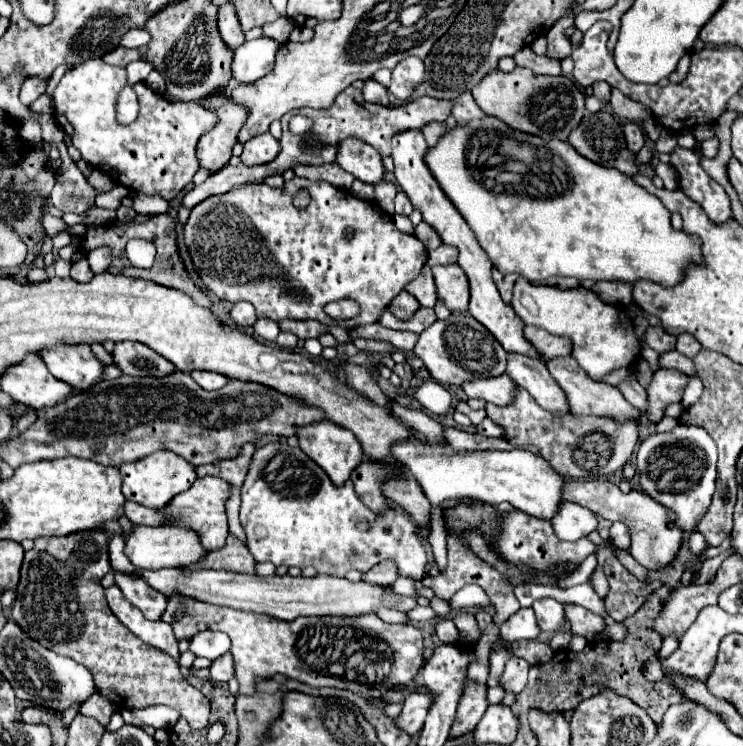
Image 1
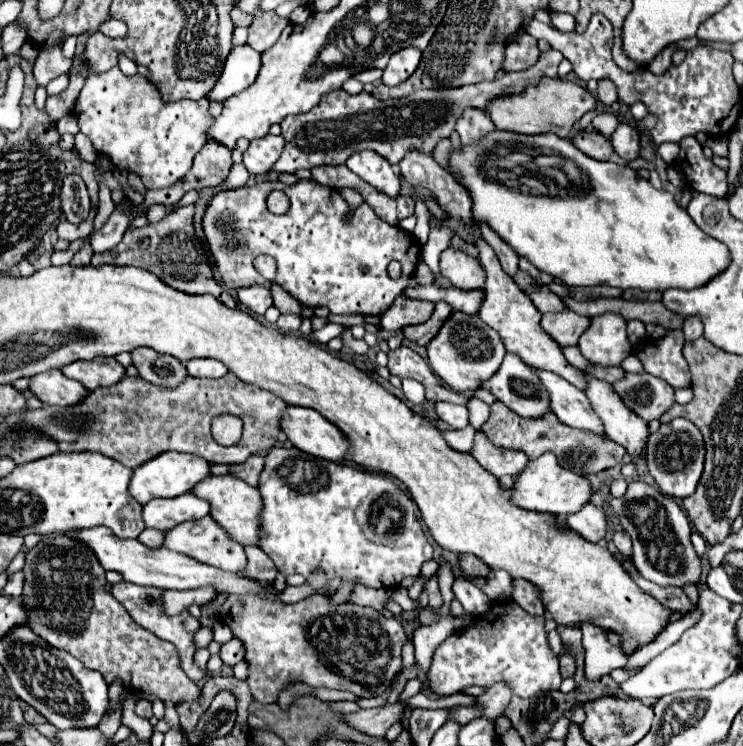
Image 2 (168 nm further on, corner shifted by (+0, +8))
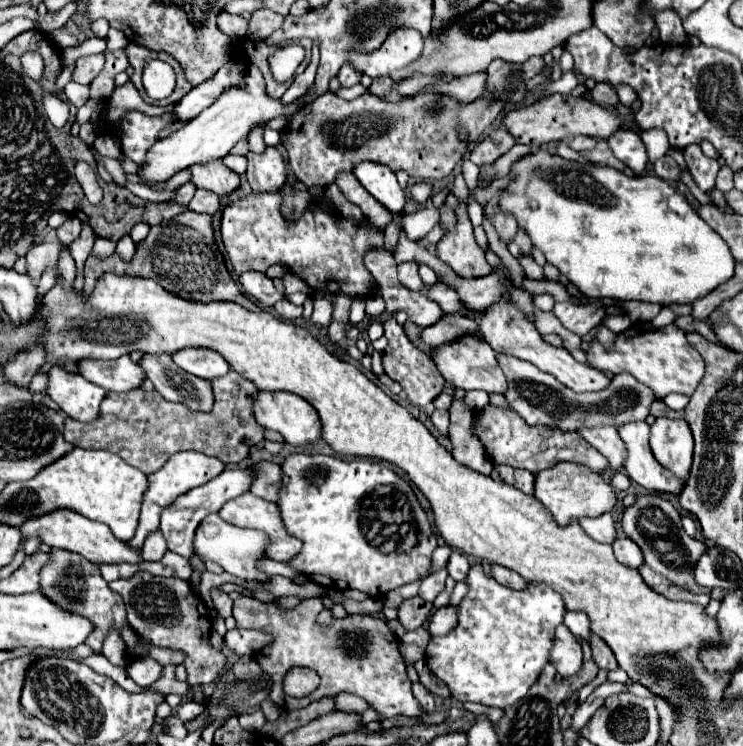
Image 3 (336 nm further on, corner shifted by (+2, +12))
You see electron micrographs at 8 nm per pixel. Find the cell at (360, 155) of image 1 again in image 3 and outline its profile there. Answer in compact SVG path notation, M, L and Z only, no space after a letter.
M360 162L354 166L354 176L358 182L390 212L402 212L406 204L406 194L400 188L396 174L378 162Z

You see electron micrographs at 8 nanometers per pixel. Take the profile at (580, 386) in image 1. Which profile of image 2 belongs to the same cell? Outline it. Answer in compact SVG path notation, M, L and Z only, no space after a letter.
M588 374L586 380L588 380L586 396L592 402L594 412L604 422L606 436L612 442L624 446L634 460L644 458L644 448L650 436L648 422L644 422L640 416L630 412L620 400L620 396L616 396L610 384L600 382Z

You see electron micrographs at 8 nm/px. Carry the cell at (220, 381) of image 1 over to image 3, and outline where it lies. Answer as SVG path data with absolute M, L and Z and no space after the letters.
M184 348L176 354L172 354L172 358L182 370L186 370L194 376L206 378L206 380L224 376L230 370L228 362L218 352L204 350L204 348Z

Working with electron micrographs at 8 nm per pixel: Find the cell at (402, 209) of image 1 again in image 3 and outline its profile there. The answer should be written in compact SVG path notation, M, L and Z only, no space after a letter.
M394 214L392 222L390 222L390 224L386 226L386 230L384 230L384 236L386 236L386 248L388 248L390 252L394 252L396 244L398 244L398 238L400 238L400 224L398 224L400 218L402 218L402 214Z

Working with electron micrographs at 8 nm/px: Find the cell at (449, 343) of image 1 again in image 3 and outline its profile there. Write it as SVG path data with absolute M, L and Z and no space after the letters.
M464 334L454 342L440 344L432 350L432 360L438 366L444 380L462 390L484 390L484 392L506 392L506 378L496 362L496 354L480 334Z

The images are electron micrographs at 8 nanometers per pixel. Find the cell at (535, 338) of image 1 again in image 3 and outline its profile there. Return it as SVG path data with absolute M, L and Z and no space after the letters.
M556 302L552 312L562 322L562 326L578 336L588 334L604 320L604 306L600 302L592 302L586 306L576 306L572 302Z

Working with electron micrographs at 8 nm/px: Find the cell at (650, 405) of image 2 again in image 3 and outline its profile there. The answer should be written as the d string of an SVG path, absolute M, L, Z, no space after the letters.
M498 354L498 364L506 376L506 382L510 388L506 390L506 400L514 412L518 412L526 424L544 424L560 430L578 430L582 424L592 426L592 424L626 424L634 420L646 420L650 414L650 406L656 400L654 392L642 382L638 382L632 374L622 372L616 374L610 382L610 388L598 390L598 392L584 392L576 394L564 384L560 384L554 376L538 370L534 364L514 358L510 354Z

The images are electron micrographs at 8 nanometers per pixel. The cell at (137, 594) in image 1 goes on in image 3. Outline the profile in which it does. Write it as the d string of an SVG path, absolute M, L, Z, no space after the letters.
M212 588L210 596L212 596L212 602L214 602L216 614L222 616L222 618L228 618L232 614L232 598L226 592L222 592L220 588Z

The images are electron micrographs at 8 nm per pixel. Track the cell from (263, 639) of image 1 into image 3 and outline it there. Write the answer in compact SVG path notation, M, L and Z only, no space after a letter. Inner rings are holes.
M240 596L234 600L232 616L238 628L254 628L272 636L272 644L266 644L254 660L260 668L274 680L270 700L288 710L300 710L312 700L322 696L336 696L340 692L350 692L364 698L372 708L380 712L382 718L390 716L422 716L422 708L412 696L412 686L406 676L406 664L398 650L398 638L388 628L382 616L362 616L348 614L346 618L332 618L332 624L320 626L316 616L322 612L324 604L320 598L302 600L292 610L282 610L276 604L266 604L250 596ZM292 666L308 666L320 674L320 686L304 698L290 698L282 692L282 678Z

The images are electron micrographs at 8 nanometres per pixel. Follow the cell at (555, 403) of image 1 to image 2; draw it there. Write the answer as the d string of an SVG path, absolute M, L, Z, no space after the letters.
M536 370L536 374L540 376L542 384L550 392L552 412L564 424L568 424L572 428L580 428L584 432L592 432L596 436L606 436L604 424L600 424L600 418L592 412L592 406L582 390L578 390L576 386L568 384L564 378L560 378L552 372Z

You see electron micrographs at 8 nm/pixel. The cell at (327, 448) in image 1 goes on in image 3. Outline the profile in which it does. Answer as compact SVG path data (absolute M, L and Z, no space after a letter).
M260 392L254 404L254 416L264 428L276 430L292 446L310 446L322 438L322 422L318 412L300 396L290 392Z

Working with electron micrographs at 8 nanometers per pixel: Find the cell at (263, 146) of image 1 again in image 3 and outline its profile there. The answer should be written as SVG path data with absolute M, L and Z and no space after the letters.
M266 146L262 154L248 152L246 178L254 192L274 192L286 182L286 166L282 154L274 146Z

